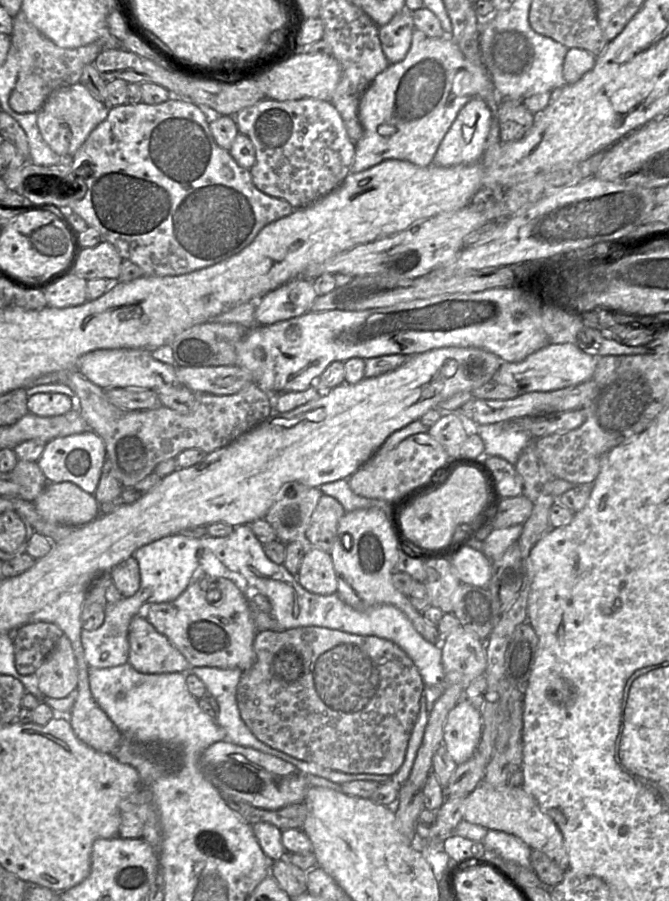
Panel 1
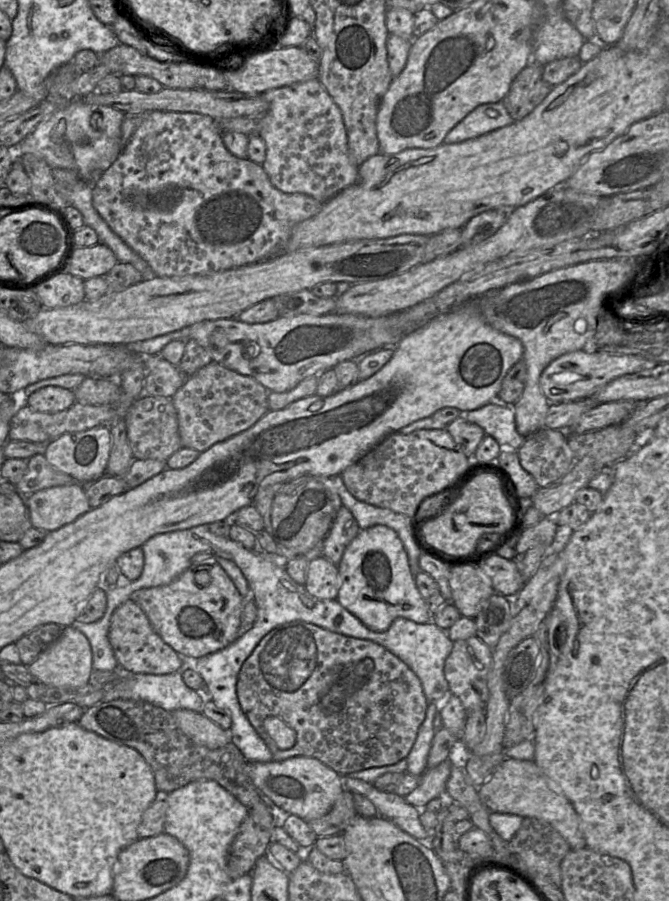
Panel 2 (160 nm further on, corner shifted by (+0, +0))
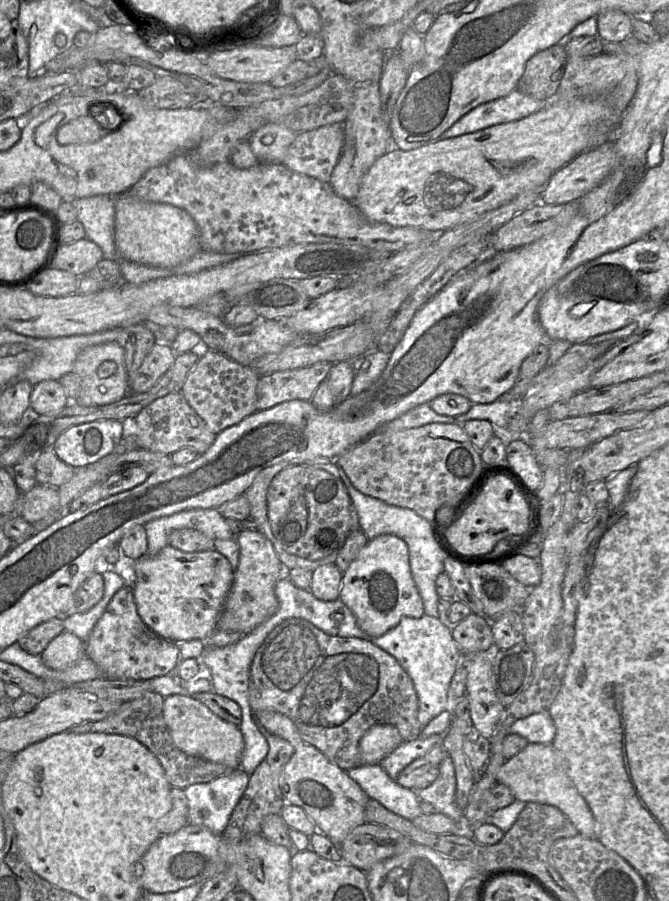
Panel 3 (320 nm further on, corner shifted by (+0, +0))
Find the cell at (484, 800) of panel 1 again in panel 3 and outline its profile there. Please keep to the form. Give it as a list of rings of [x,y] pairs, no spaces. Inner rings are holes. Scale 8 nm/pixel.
[[[528,743],[501,766],[496,774],[496,782],[507,786],[515,800],[556,807],[569,819],[578,834],[591,840],[598,839],[599,829],[591,811],[569,778],[565,760],[552,744]]]

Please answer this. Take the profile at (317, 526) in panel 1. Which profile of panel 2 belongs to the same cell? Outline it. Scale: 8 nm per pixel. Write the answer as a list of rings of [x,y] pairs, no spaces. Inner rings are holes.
[[[341,506],[331,528],[323,540],[322,556],[338,565],[346,547],[357,536],[360,528],[351,512]]]

